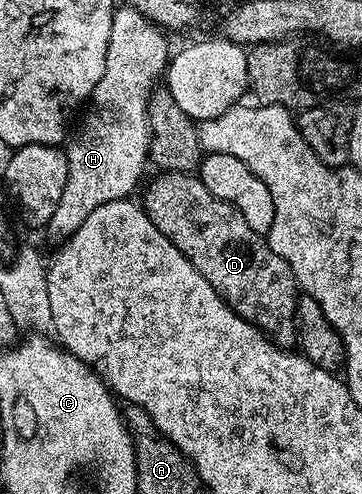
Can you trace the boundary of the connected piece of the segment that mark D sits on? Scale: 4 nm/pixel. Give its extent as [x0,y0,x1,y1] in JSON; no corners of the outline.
[141,172,299,348]

